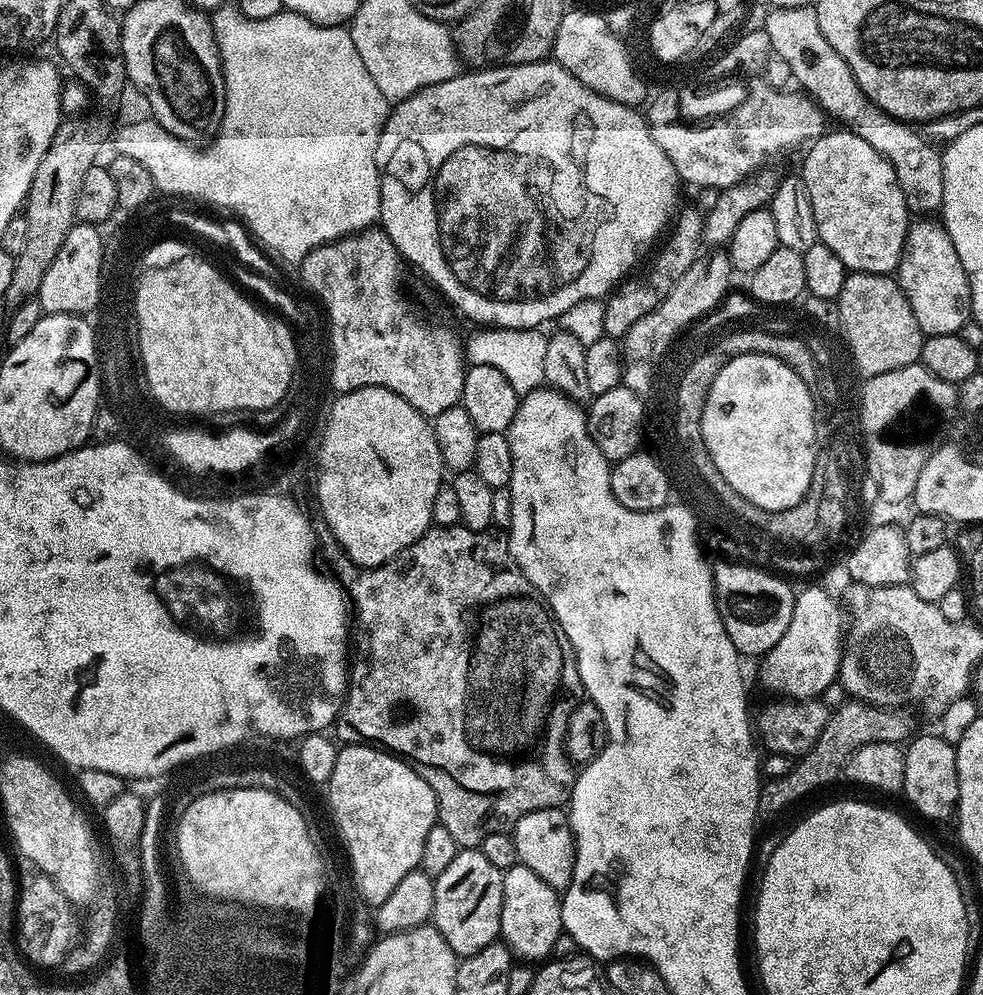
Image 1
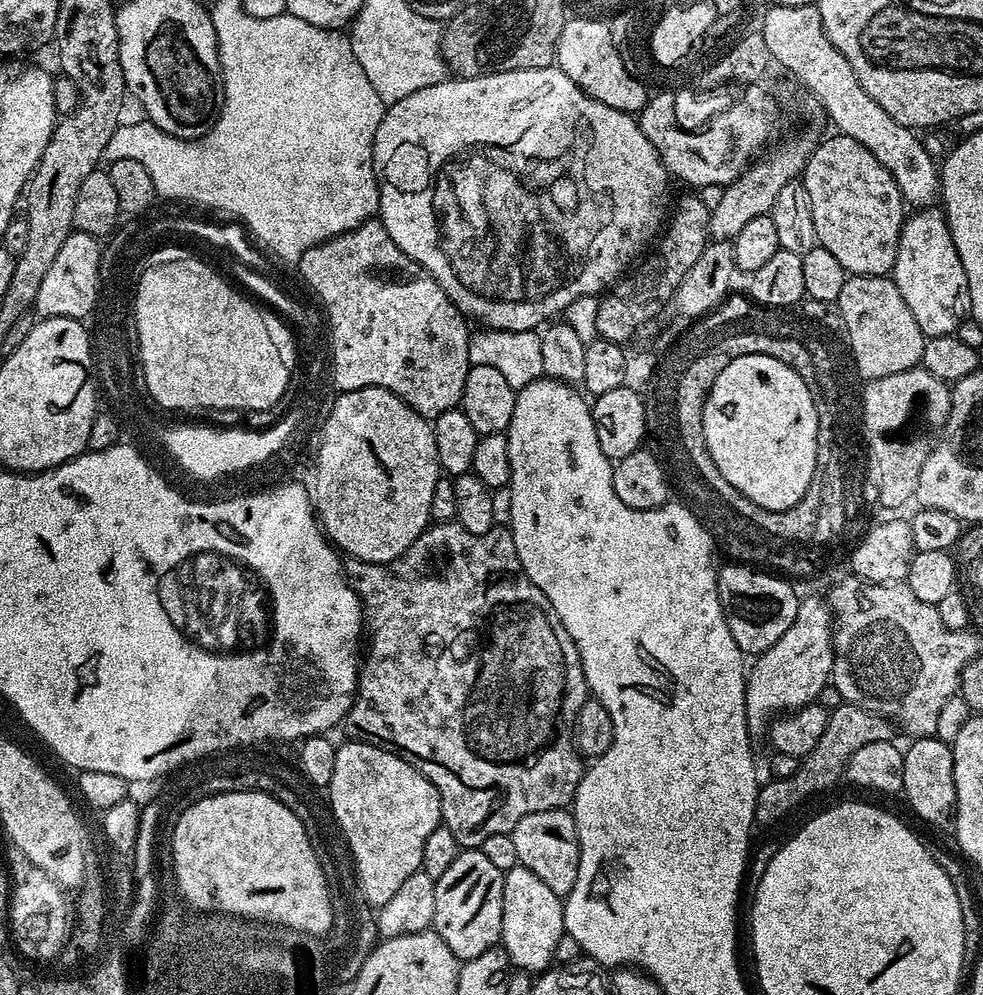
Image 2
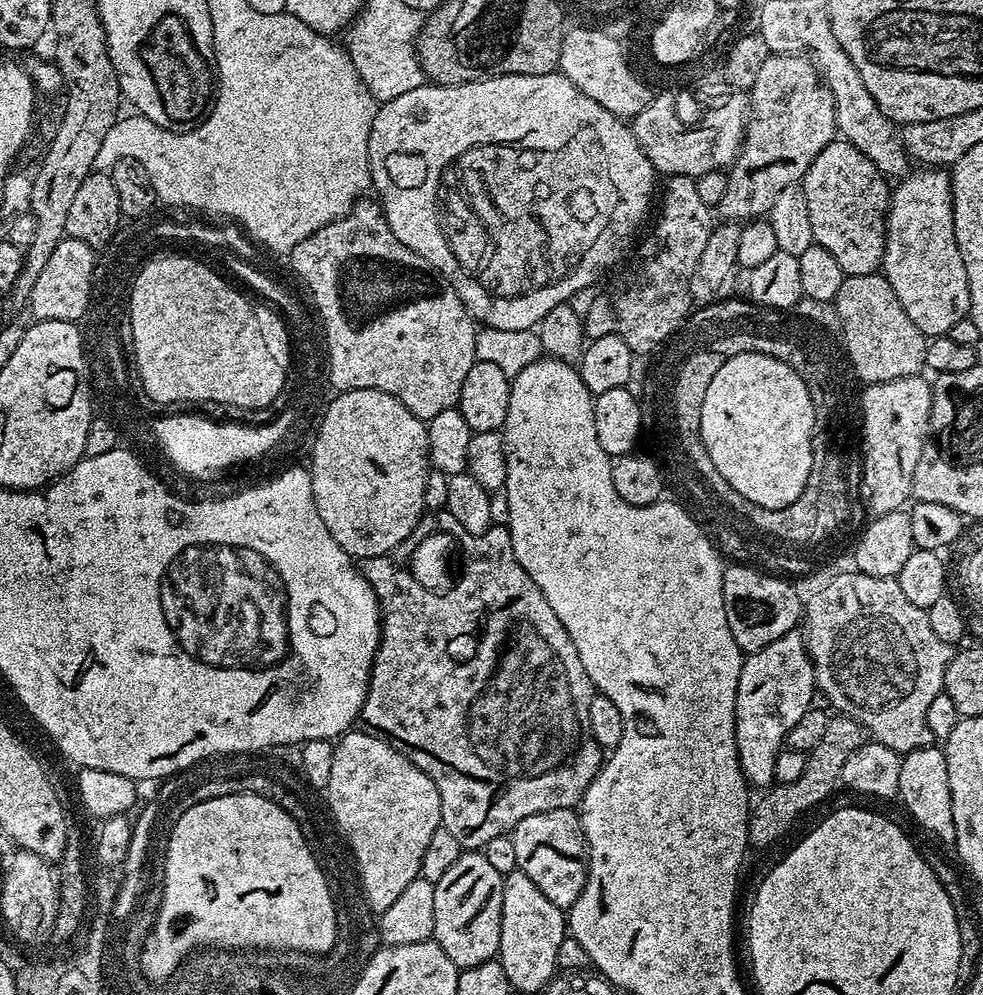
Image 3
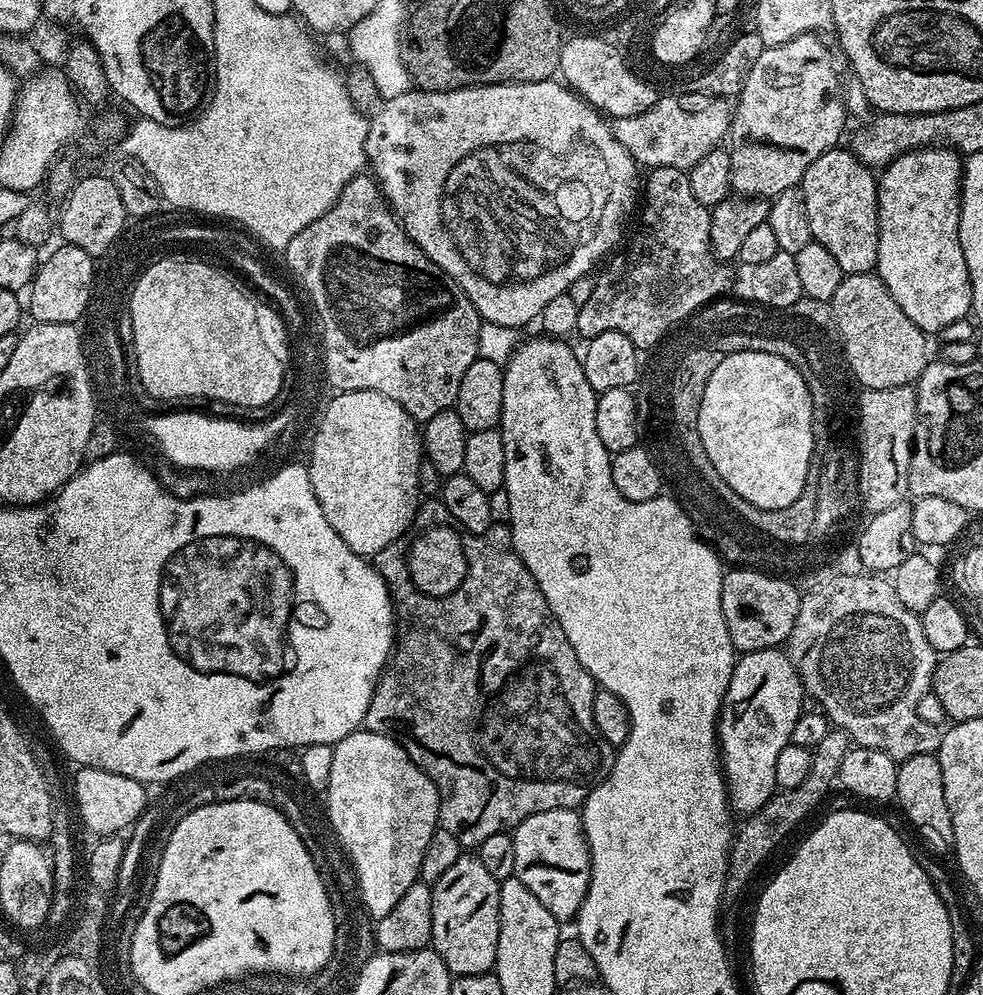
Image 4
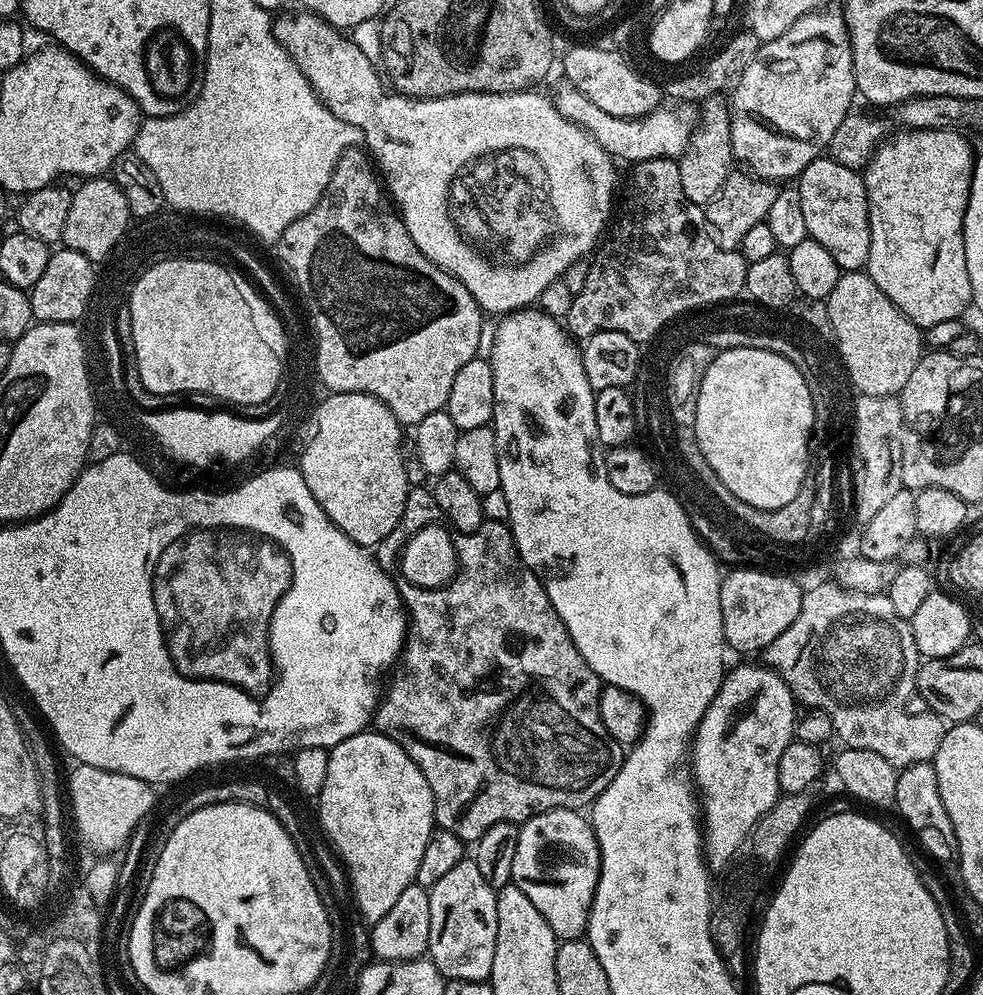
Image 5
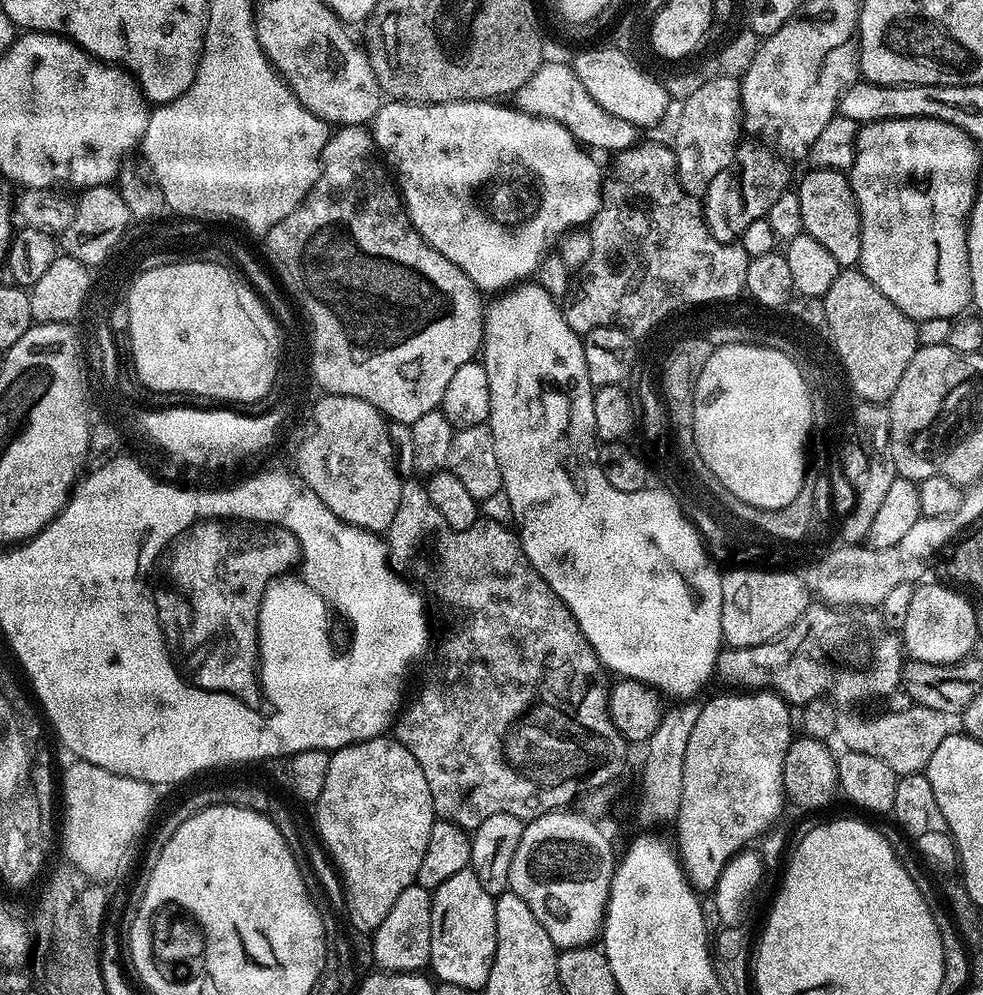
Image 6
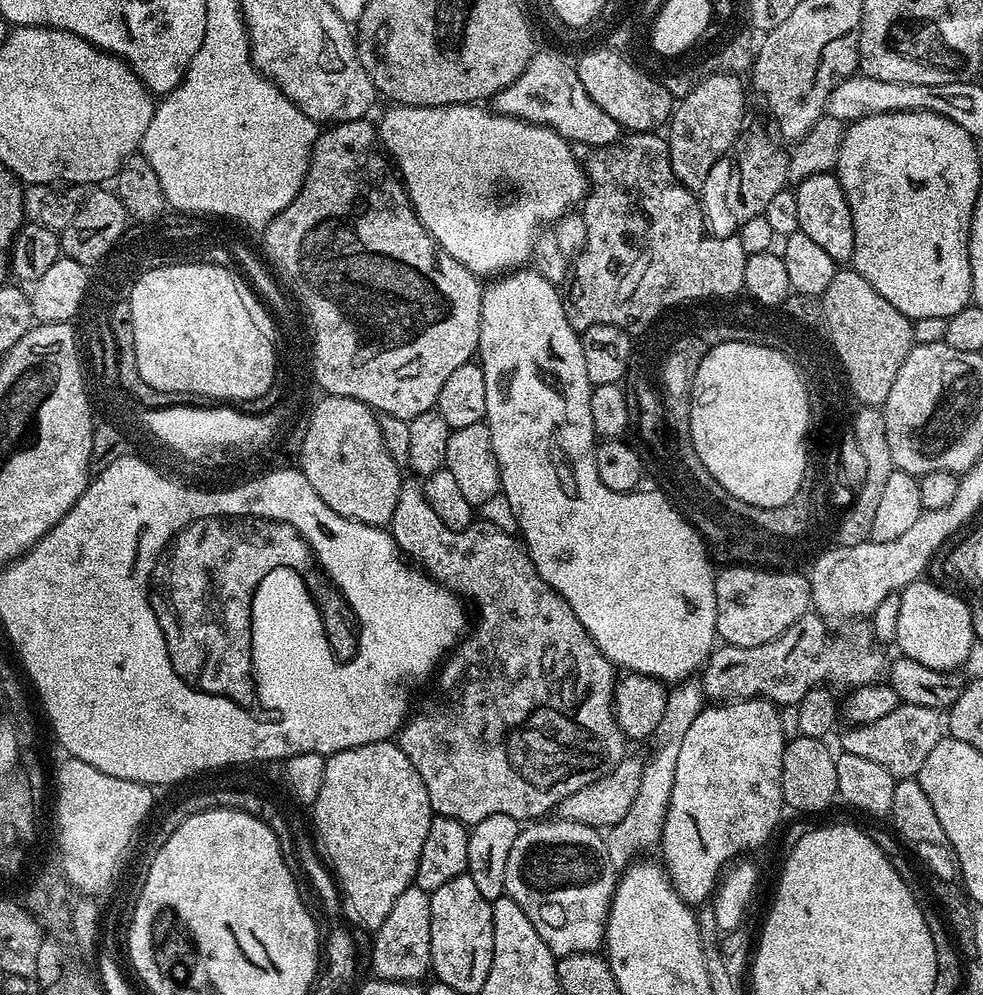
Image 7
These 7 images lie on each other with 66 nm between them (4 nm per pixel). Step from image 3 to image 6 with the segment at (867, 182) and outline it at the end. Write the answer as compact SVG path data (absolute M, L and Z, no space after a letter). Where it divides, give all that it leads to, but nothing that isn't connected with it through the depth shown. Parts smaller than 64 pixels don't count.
M813 167L811 171L801 178L798 185L804 232L816 239L832 255L834 262L840 264L841 269L855 269L862 254L862 226L851 179L835 168Z

